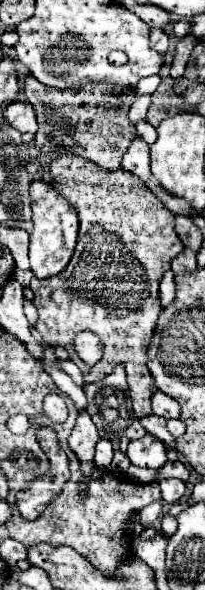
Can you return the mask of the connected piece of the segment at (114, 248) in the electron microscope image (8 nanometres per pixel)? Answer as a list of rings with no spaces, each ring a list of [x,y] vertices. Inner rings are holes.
[[[58,154],[50,160],[48,172],[50,172],[50,184],[66,200],[70,200],[70,204],[78,210],[80,236],[78,236],[78,246],[74,250],[74,258],[70,260],[66,270],[62,270],[62,274],[54,278],[46,278],[46,280],[34,278],[30,282],[30,288],[34,292],[34,306],[38,308],[36,330],[40,332],[40,336],[44,338],[48,346],[60,344],[62,348],[68,350],[70,360],[82,370],[84,382],[104,380],[118,364],[124,364],[134,414],[136,418],[148,416],[152,414],[150,398],[156,386],[154,386],[150,370],[146,368],[146,350],[156,326],[158,314],[162,310],[162,304],[158,298],[158,284],[162,274],[170,270],[170,260],[184,250],[180,238],[174,232],[174,214],[170,214],[162,206],[162,202],[154,198],[154,194],[150,194],[146,186],[142,186],[138,176],[126,170],[106,172],[106,170],[98,170],[94,162],[82,156]],[[82,330],[90,330],[98,334],[104,342],[104,356],[94,366],[86,366],[72,348],[74,336]]]

